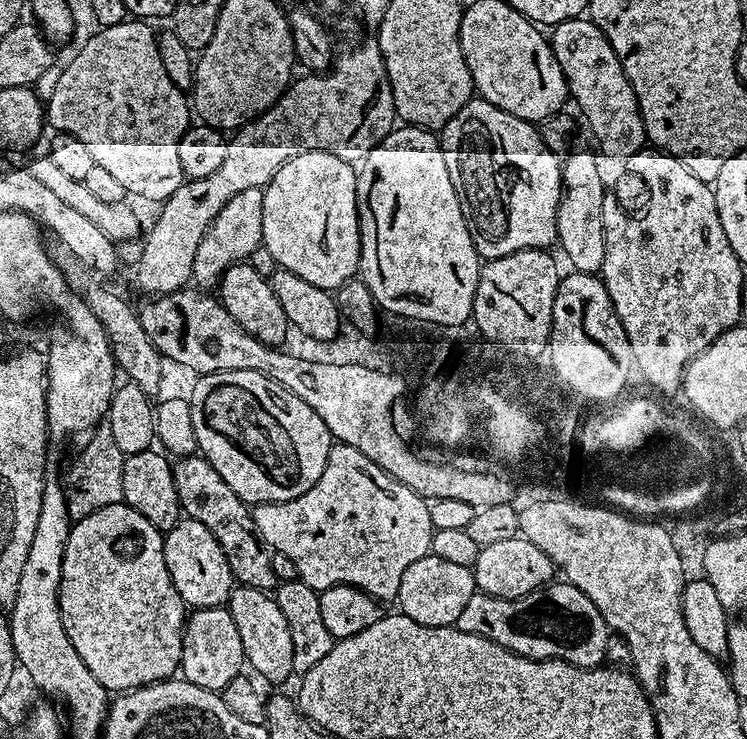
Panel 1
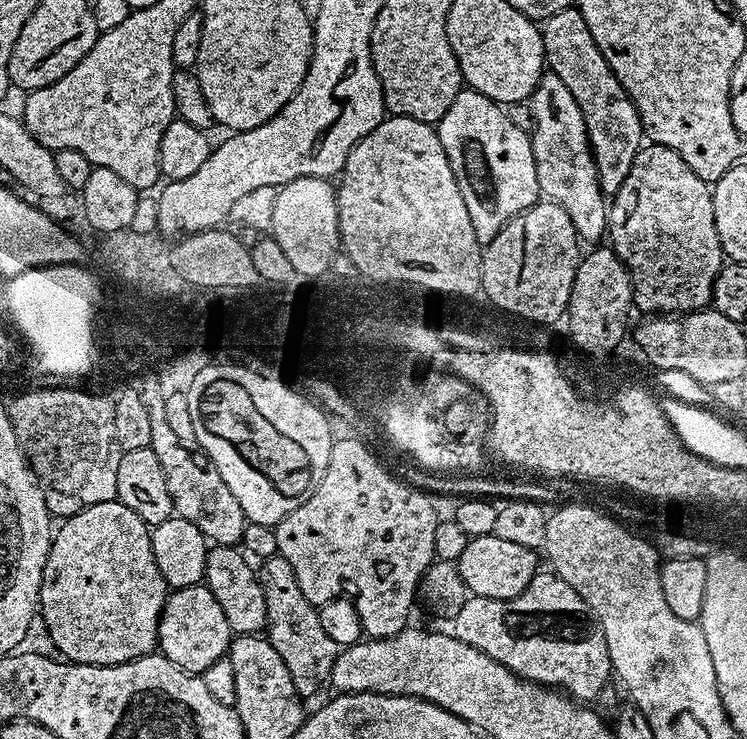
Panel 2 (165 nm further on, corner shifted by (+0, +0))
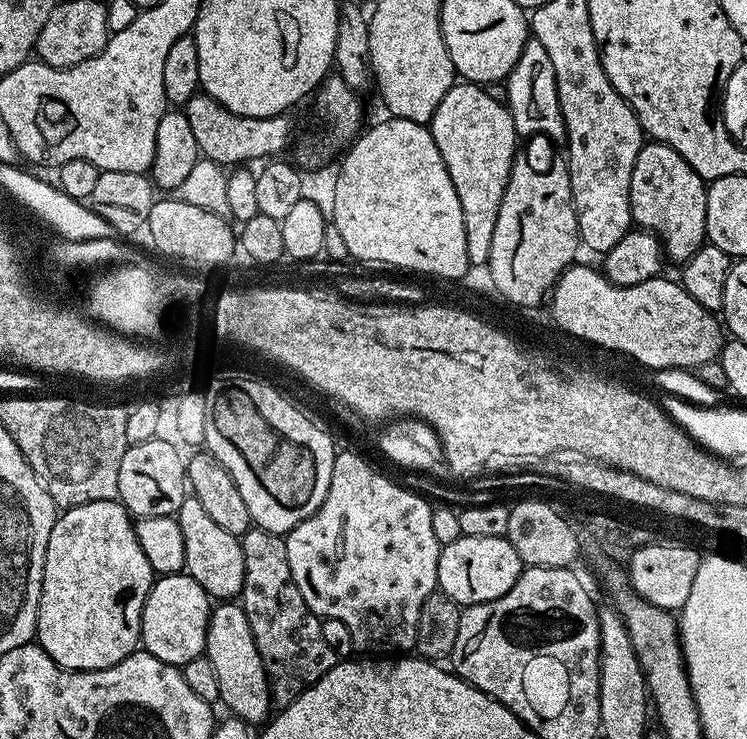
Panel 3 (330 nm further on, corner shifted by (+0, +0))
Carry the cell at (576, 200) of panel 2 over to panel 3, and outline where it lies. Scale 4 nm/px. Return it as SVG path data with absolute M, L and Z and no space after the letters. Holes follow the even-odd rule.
M534 38L528 39L514 70L510 70L506 87L508 87L506 107L514 118L517 137L527 138L543 134L553 142L560 142L565 139L564 119L558 102L554 65L550 63L550 54L546 54L542 42L538 42Z

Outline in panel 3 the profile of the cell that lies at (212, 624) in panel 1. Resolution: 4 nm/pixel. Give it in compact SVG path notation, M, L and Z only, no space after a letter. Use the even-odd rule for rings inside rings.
M177 574L153 579L140 623L143 651L149 652L162 662L177 666L190 662L190 658L205 655L209 615L210 597L206 590L202 590L202 586L198 586L198 582L194 582L194 578Z

